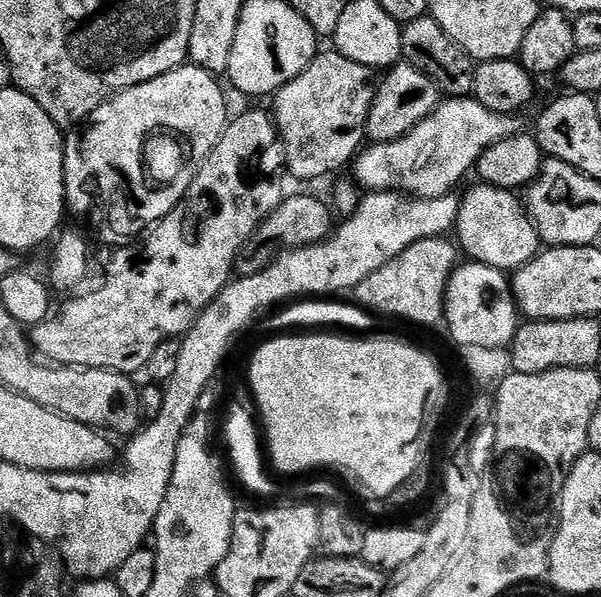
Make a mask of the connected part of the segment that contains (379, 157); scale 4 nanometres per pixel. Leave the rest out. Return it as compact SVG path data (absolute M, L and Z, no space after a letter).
M472 96L448 98L441 101L436 111L426 116L426 120L419 122L406 136L390 142L373 142L365 145L354 159L354 181L357 186L368 192L395 192L414 198L441 198L453 193L457 189L455 186L468 173L471 175L475 171L476 162L486 148L521 133L520 120L511 114L490 112L490 108L486 108Z

